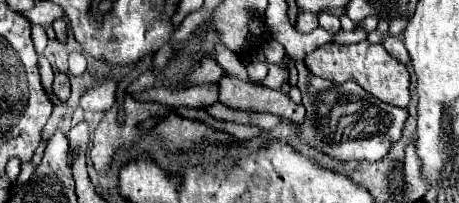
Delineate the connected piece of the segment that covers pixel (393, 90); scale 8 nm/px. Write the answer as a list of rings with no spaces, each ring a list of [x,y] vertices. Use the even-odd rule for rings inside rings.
[[[368,41],[356,43],[356,45],[338,45],[338,43],[326,43],[318,47],[316,51],[308,53],[304,59],[304,65],[310,73],[320,75],[334,85],[342,85],[346,81],[356,81],[364,91],[372,93],[380,101],[394,105],[394,107],[408,107],[410,103],[410,73],[408,69],[394,59],[382,45],[372,45]]]

